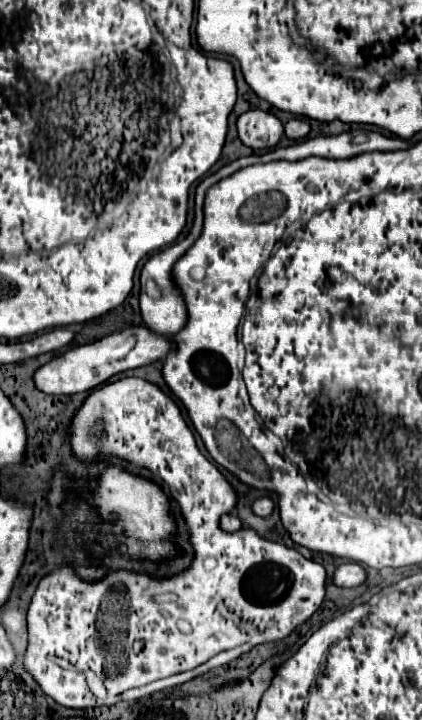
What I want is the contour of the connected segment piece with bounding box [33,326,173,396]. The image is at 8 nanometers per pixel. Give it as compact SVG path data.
M145 326L127 328L123 332L109 334L101 340L71 348L59 356L55 356L53 360L49 360L41 368L37 368L37 372L33 374L33 382L35 382L37 390L41 390L45 394L55 394L55 396L61 396L61 394L71 396L77 392L89 392L101 384L105 384L115 374L151 364L159 358L165 358L171 348L173 348L173 344L165 336L157 336L151 330L147 330Z

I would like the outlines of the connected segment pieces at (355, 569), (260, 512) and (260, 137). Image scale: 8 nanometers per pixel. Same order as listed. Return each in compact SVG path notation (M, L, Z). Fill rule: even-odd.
M347 562L347 564L337 566L337 570L333 572L333 584L335 586L353 588L353 586L359 586L361 582L365 582L365 570L359 564Z
M259 498L259 500L253 502L251 510L253 510L253 514L265 518L265 516L269 516L273 512L273 502L271 502L271 498Z
M249 110L237 118L237 134L245 146L253 150L265 150L279 142L283 136L283 124L269 112Z

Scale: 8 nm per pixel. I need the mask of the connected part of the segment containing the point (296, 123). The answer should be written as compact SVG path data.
M289 120L285 124L285 136L291 140L301 140L309 132L309 124L305 120Z

